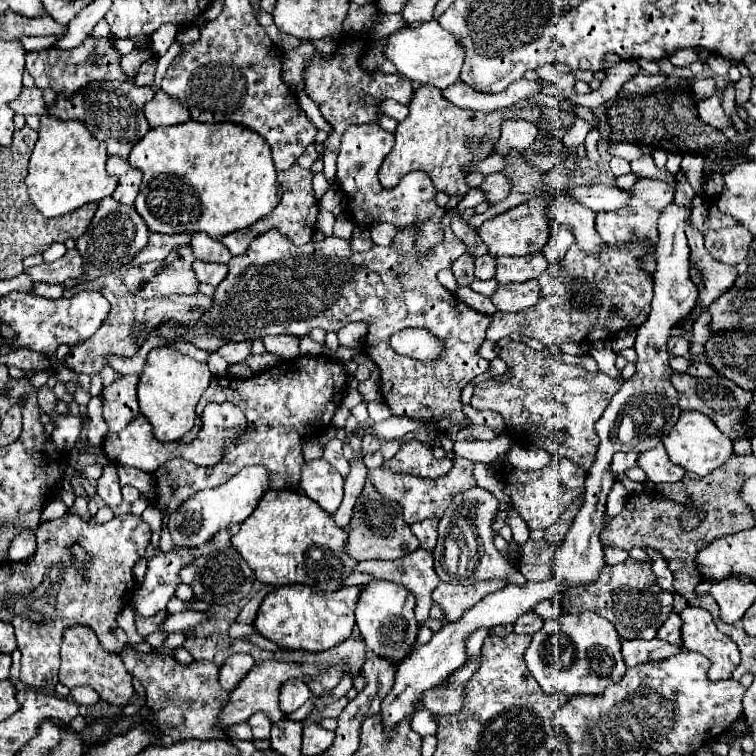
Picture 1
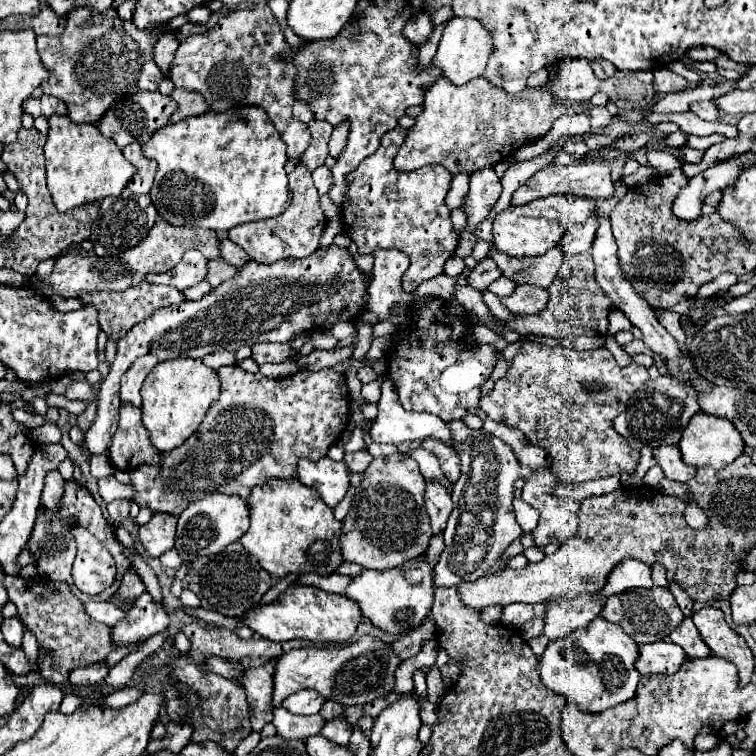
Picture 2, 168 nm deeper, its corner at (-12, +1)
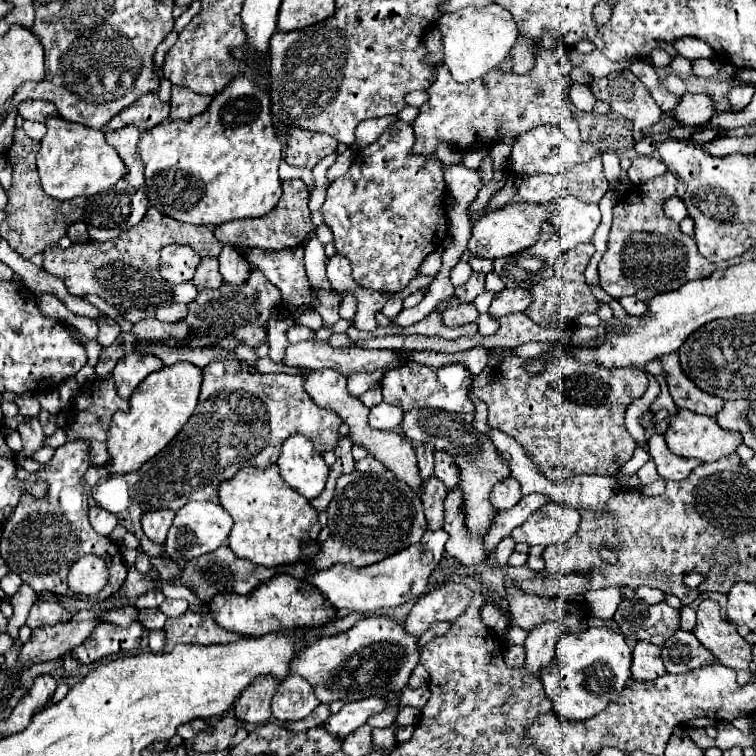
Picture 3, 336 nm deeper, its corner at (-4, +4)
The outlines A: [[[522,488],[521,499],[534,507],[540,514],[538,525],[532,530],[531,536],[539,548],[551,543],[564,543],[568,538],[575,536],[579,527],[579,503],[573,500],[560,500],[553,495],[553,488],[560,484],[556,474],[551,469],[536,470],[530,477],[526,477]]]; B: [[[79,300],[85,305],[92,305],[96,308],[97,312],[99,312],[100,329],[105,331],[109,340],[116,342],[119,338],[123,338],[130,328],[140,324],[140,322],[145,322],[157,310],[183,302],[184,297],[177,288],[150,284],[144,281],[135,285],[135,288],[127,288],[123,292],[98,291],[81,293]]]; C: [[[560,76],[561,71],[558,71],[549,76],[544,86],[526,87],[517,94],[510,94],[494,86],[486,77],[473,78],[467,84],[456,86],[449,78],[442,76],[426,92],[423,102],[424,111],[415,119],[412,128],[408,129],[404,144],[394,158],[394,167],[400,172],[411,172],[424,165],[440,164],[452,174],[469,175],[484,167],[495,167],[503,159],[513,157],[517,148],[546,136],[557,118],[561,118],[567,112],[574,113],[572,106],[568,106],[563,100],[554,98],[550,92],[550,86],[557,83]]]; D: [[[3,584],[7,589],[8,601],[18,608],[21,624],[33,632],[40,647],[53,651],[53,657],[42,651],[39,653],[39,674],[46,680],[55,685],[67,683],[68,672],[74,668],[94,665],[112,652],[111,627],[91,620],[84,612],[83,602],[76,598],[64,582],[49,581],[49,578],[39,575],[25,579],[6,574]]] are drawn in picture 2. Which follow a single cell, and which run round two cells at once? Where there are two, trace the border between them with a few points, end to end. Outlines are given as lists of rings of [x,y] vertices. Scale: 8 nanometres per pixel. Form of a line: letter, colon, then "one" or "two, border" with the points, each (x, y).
A: one
B: one
C: one
D: one

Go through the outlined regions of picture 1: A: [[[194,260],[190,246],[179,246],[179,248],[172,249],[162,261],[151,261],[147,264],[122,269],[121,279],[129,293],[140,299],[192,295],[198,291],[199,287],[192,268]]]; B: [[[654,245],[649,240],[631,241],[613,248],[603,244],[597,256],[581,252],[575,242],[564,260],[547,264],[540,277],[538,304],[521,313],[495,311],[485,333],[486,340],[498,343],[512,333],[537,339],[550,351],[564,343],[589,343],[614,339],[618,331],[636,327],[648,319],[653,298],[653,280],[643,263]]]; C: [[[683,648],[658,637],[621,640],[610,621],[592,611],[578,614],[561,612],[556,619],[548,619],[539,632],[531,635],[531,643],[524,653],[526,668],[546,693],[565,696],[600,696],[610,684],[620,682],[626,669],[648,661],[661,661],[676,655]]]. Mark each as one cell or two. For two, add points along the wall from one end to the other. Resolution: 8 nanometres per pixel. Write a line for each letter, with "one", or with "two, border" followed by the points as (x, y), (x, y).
A: one
B: one
C: two, border (621, 640), (621, 657), (627, 667)

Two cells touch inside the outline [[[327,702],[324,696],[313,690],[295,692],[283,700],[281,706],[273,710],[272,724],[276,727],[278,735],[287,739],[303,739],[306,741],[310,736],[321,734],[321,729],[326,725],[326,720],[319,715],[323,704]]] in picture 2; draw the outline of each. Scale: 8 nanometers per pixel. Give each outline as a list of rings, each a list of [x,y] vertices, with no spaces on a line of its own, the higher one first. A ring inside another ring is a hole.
[[[313,690],[295,692],[283,700],[281,706],[294,715],[310,716],[319,714],[323,704],[327,702],[324,696]]]
[[[277,706],[273,710],[272,724],[276,727],[278,735],[287,739],[303,739],[321,734],[321,729],[326,725],[326,720],[319,714],[310,716],[294,715],[286,708]]]

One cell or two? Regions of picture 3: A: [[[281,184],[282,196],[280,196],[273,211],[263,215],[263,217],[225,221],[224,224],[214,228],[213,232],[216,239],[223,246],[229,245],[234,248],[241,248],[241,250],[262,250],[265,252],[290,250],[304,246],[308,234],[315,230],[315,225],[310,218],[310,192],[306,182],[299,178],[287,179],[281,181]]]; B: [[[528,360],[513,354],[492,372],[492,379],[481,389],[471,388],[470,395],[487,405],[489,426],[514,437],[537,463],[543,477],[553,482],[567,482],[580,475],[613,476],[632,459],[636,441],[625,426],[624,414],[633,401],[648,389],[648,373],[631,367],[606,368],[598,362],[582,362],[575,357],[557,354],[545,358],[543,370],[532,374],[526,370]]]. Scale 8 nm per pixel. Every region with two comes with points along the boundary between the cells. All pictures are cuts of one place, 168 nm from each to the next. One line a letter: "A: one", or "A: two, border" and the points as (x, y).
A: one
B: one

